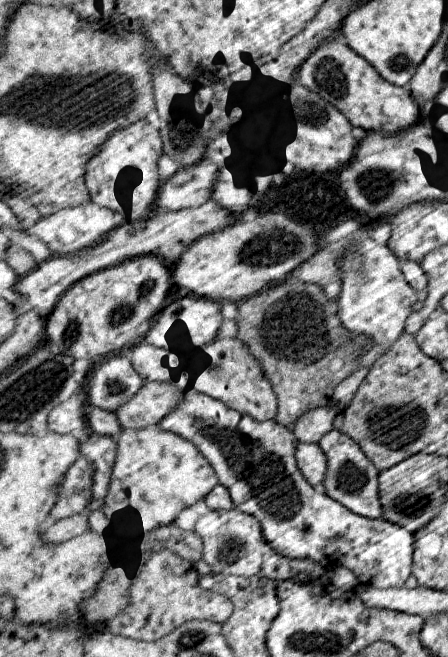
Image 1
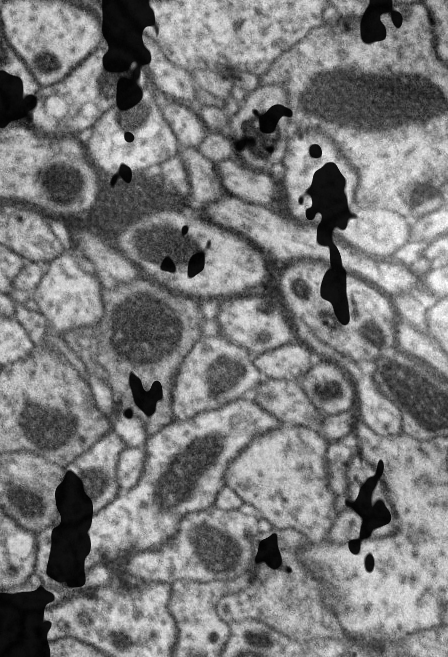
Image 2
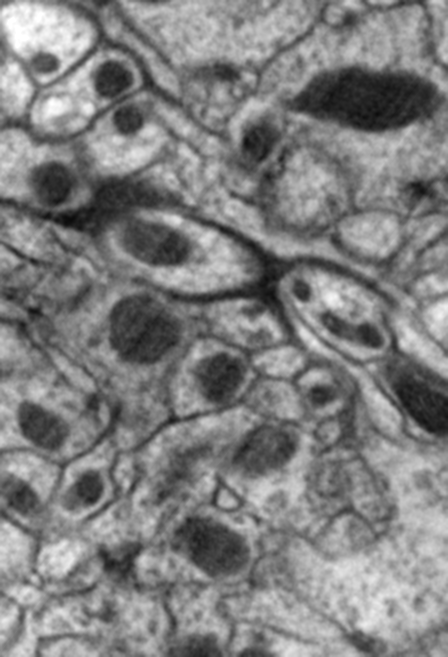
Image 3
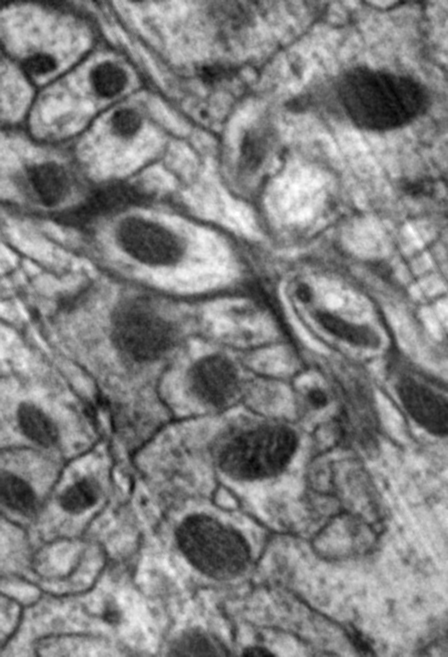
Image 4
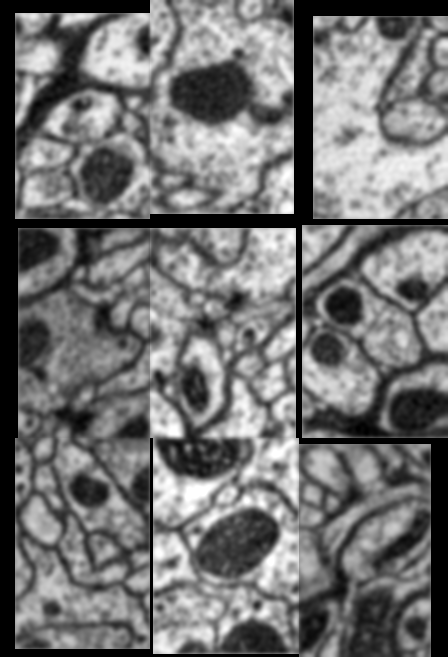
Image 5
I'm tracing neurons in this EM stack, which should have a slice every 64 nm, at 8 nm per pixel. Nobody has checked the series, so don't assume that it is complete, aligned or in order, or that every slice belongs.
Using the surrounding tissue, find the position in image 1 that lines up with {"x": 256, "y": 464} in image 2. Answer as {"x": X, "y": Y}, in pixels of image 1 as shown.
{"x": 191, "y": 464}

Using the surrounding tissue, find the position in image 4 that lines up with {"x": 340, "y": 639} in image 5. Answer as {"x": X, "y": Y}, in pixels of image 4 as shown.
{"x": 388, "y": 415}

